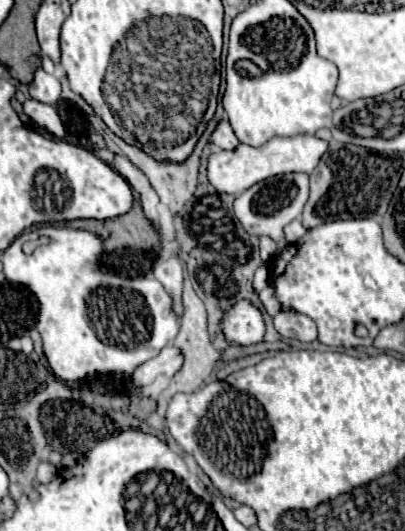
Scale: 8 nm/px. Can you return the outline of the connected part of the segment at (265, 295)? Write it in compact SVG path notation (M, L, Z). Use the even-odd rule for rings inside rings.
M267 285L267 287L259 293L259 301L261 301L261 307L265 309L267 315L275 317L275 315L279 313L279 305L277 305L277 301L273 299L273 289L271 289L271 285Z

